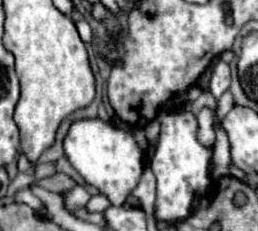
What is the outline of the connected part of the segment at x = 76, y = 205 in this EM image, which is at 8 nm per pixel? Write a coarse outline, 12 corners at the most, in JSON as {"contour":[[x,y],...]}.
{"contour":[[79,184],[63,192],[67,212],[85,206],[89,192]]}

